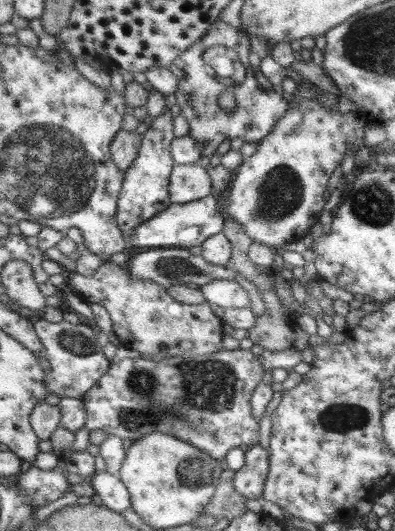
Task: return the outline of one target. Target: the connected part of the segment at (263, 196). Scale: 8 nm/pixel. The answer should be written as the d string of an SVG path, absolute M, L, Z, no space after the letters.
M302 84L303 89L299 93L293 93L297 95L297 99L299 101L291 101L291 109L287 111L287 114L277 123L275 123L275 127L273 127L273 131L267 135L267 137L263 137L261 141L258 142L257 151L250 158L243 161L242 165L236 168L233 172L232 181L230 182L231 187L229 187L229 195L227 194L227 200L223 200L223 204L218 204L218 209L222 213L222 217L224 219L233 219L235 223L239 223L241 225L241 229L243 229L243 233L253 241L253 243L261 243L261 245L267 245L267 247L279 248L284 245L284 243L290 243L295 241L295 239L301 239L307 233L310 233L311 227L315 225L315 223L319 222L319 217L321 217L321 212L323 207L325 207L325 192L327 192L328 183L332 174L336 171L336 169L340 166L345 153L347 153L347 147L352 144L353 151L356 152L359 149L359 144L363 144L363 130L365 130L365 124L368 122L361 119L357 113L353 112L349 115L343 115L335 107L331 112L324 111L319 103L316 103L314 92L311 92L307 86Z

